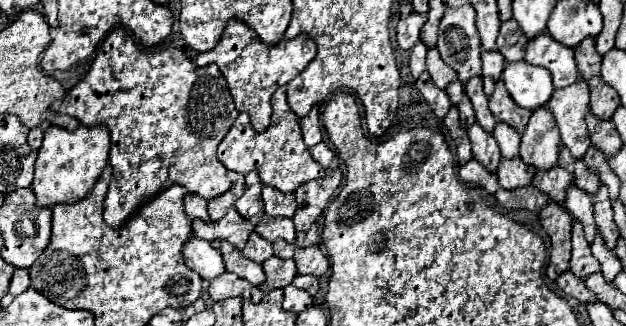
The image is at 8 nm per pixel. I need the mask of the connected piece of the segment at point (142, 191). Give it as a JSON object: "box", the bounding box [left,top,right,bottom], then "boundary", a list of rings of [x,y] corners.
{"box":[60,28,238,228],"boundary":[[[116,28],[100,44],[90,72],[76,84],[60,106],[62,114],[74,116],[84,126],[106,126],[110,132],[110,166],[112,182],[104,200],[104,220],[110,228],[126,224],[144,204],[162,190],[180,184],[190,194],[212,200],[230,188],[226,168],[216,160],[216,148],[232,128],[238,110],[234,108],[226,80],[216,64],[206,68],[196,66],[178,48],[146,50],[140,48],[126,30]]]}

